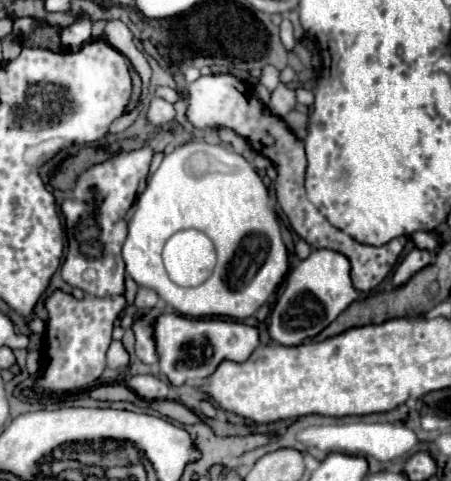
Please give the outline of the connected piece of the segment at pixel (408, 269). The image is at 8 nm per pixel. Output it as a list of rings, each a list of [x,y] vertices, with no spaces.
[[[414,247],[414,249],[402,259],[402,263],[398,265],[398,269],[394,271],[394,277],[392,277],[394,285],[404,285],[416,271],[420,271],[422,267],[426,267],[426,265],[430,265],[430,263],[432,263],[432,253],[426,251],[426,249]]]

